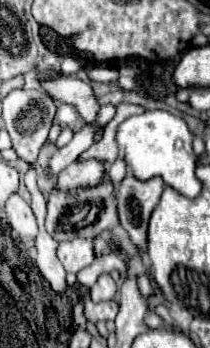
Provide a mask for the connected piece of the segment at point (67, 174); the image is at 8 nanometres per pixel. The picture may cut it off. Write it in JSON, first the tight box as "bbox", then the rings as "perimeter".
{"bbox":[57,158,105,192],"perimeter":[[[97,158],[75,160],[59,174],[57,184],[67,192],[77,186],[95,186],[103,176],[105,176],[105,164],[101,160]]]}

